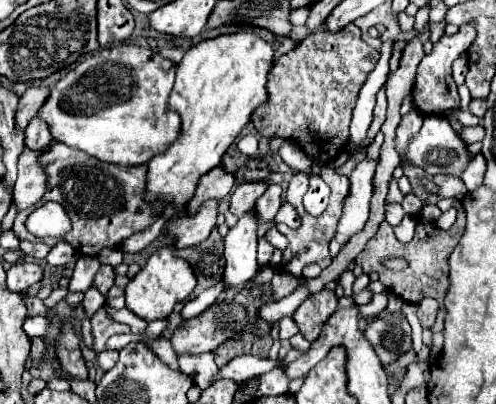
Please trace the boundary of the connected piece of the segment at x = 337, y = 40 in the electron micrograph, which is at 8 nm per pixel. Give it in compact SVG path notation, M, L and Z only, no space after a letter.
M348 24L338 36L314 32L296 48L280 56L268 74L268 100L252 114L254 128L264 138L292 138L306 156L318 164L328 164L338 158L350 138L348 126L358 92L374 70L380 52L362 40L360 28Z

